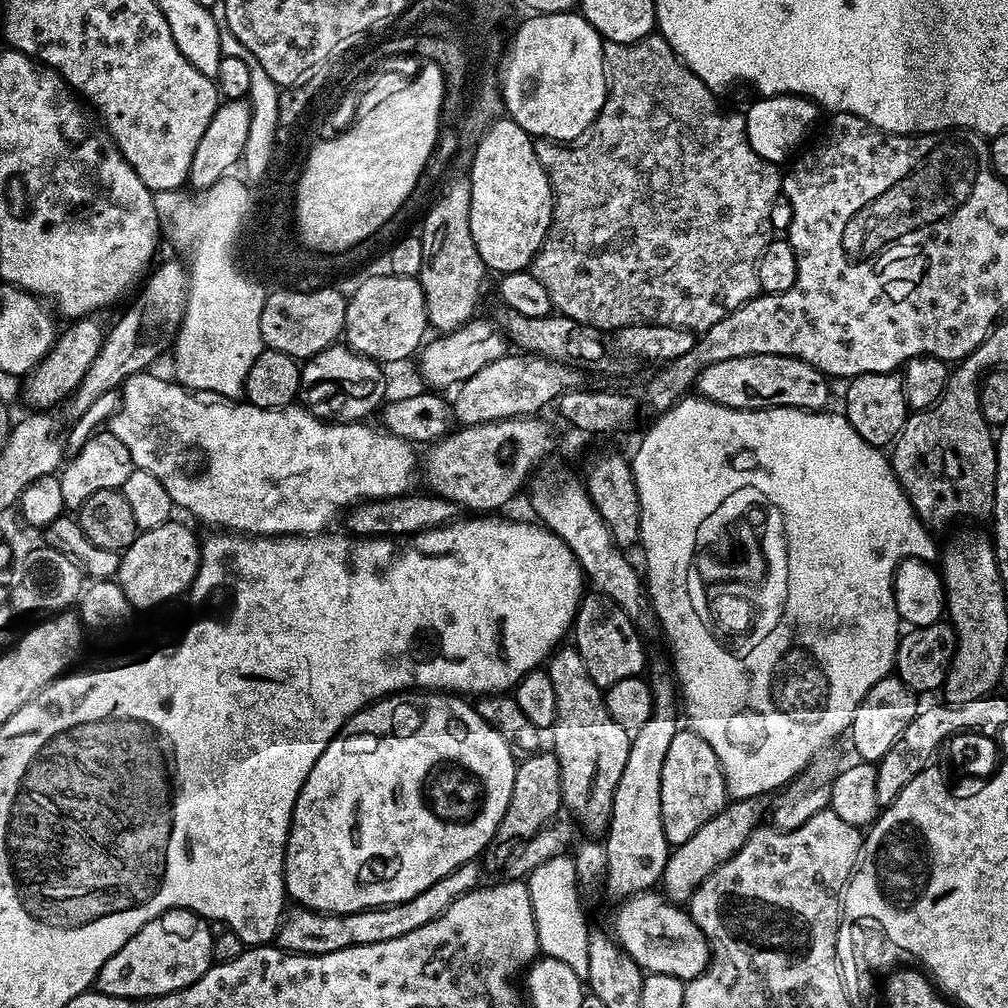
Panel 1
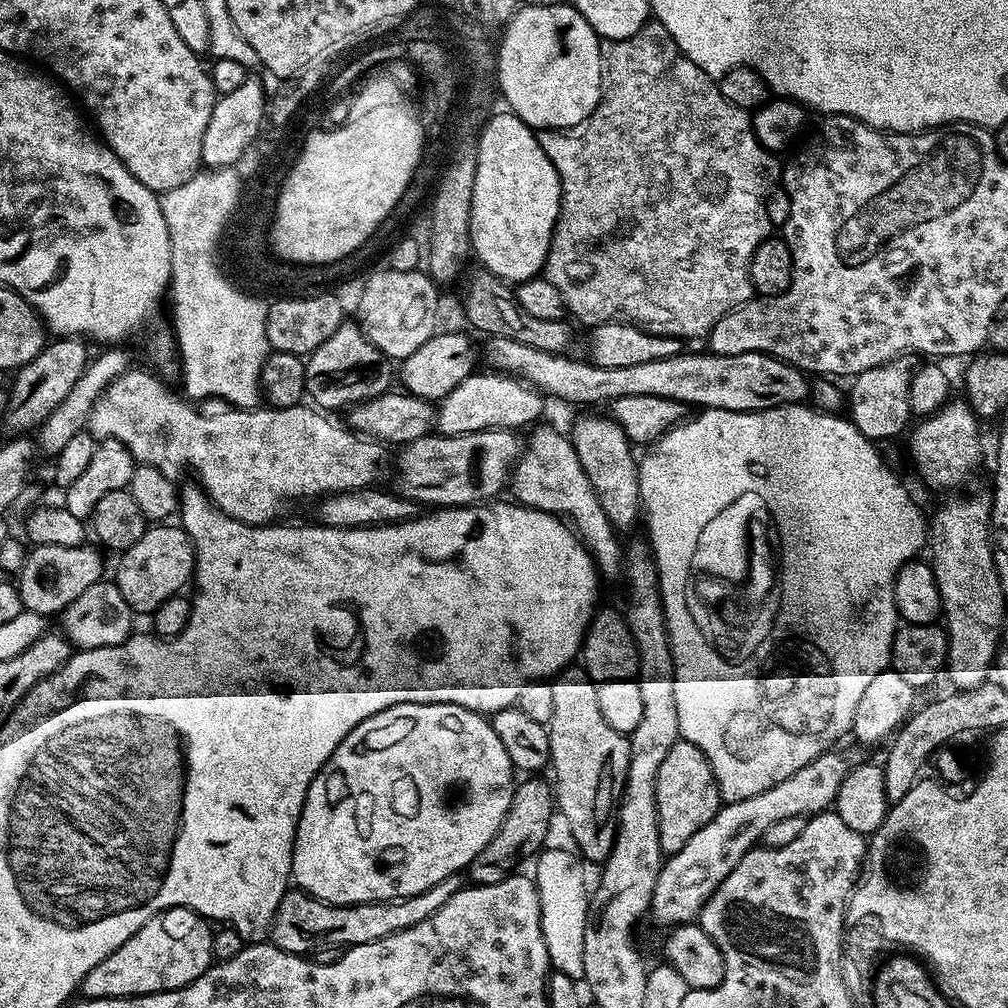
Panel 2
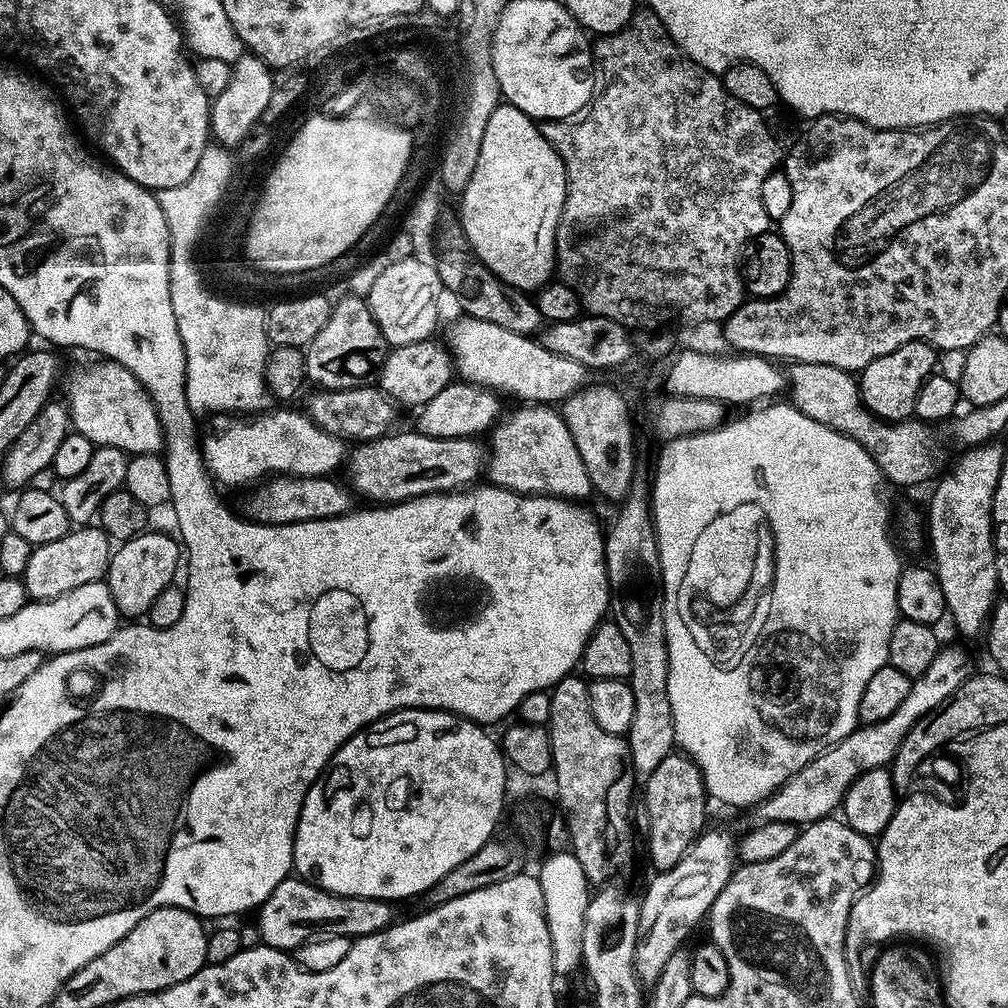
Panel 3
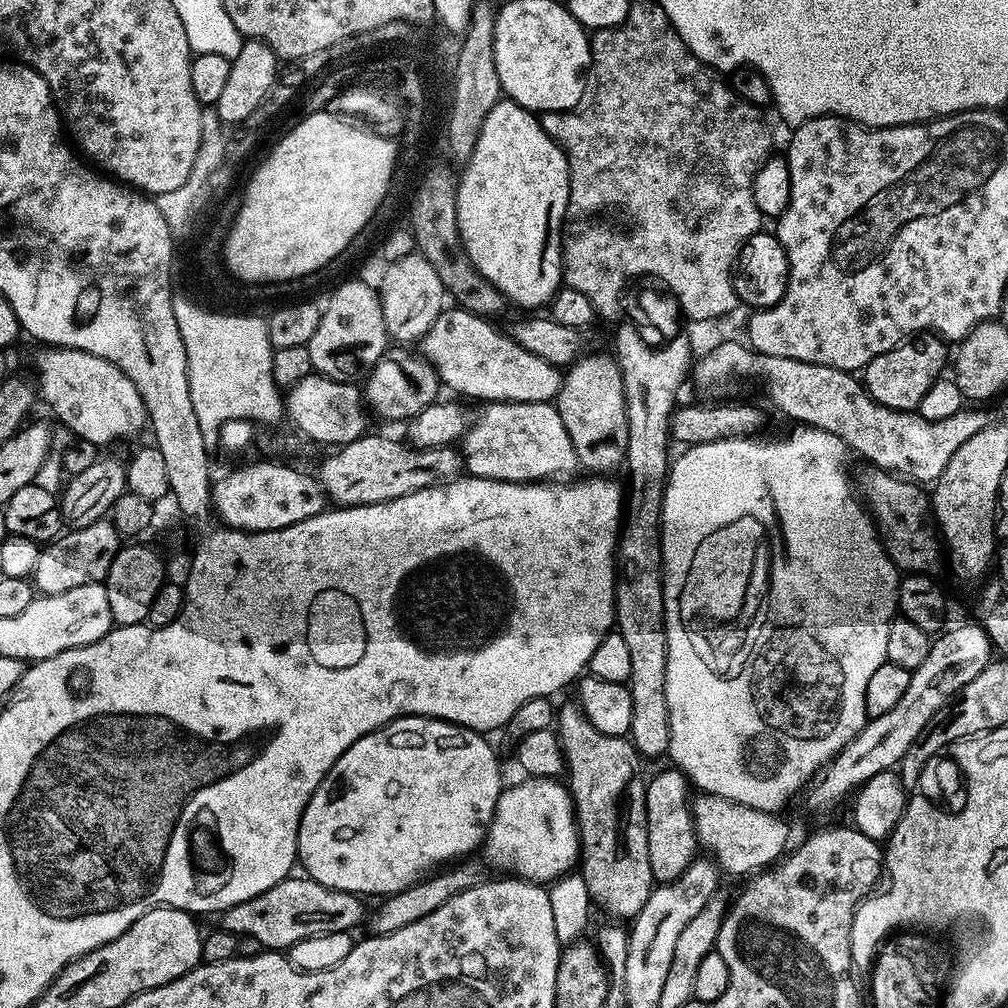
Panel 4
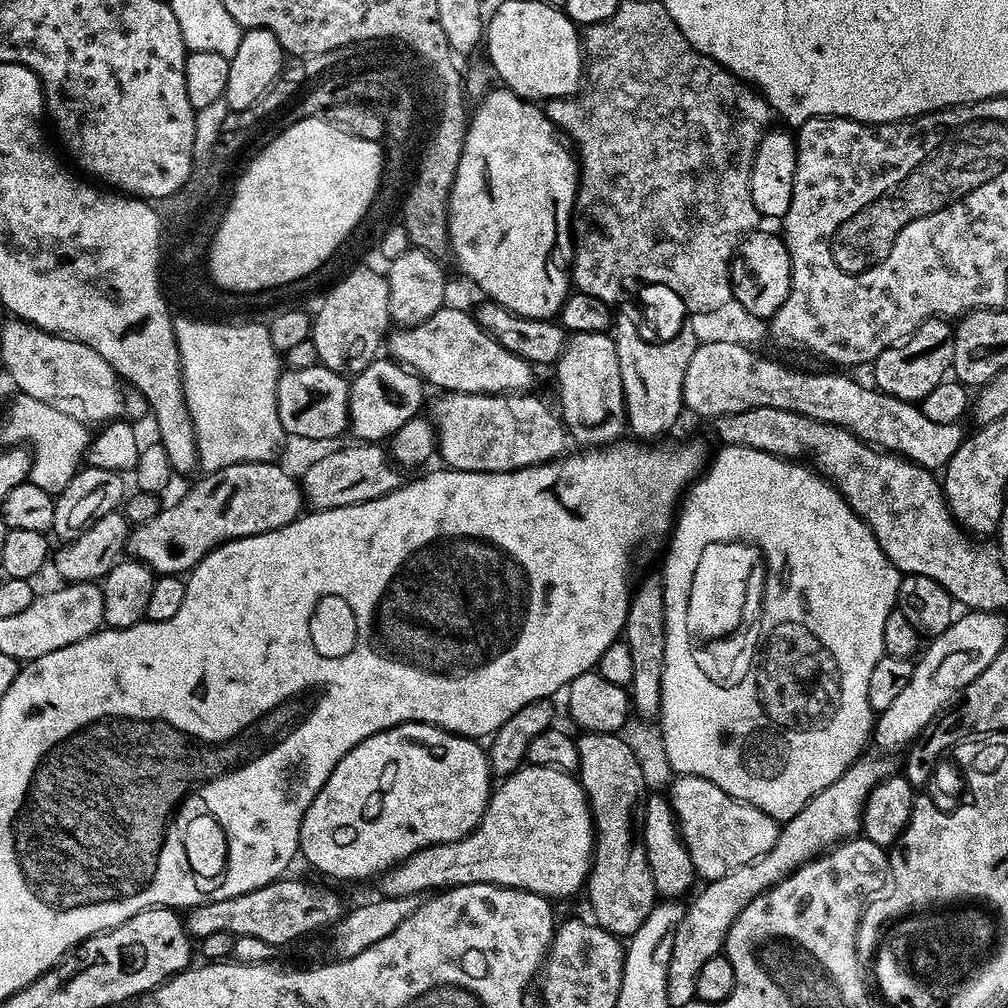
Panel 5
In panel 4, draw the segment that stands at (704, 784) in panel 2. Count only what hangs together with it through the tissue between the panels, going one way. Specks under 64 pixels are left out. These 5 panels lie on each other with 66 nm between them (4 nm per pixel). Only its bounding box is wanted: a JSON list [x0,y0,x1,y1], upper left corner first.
[644,766,697,885]

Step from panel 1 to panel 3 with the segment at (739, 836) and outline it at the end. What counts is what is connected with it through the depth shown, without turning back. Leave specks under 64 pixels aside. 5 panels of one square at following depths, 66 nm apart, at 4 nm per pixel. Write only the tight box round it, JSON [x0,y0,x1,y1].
[635,647,973,986]

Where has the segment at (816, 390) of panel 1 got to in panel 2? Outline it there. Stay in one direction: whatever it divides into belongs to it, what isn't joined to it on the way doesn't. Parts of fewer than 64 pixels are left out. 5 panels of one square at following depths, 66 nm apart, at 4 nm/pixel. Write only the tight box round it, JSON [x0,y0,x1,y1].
[482,336,810,412]

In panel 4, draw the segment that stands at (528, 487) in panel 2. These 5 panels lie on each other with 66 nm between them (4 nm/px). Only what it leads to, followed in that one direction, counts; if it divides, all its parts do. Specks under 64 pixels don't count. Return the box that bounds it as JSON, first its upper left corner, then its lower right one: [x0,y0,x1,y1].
[462,402,581,484]

